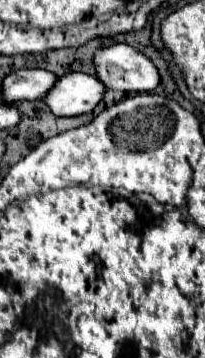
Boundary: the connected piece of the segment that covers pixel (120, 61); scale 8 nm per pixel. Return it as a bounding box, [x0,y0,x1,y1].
[95,44,161,92]

